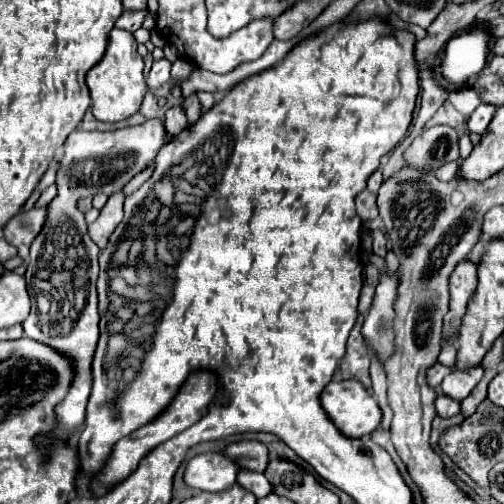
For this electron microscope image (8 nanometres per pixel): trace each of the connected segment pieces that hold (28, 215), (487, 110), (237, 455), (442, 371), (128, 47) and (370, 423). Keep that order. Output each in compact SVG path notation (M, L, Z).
M32 208L28 212L20 212L16 214L4 228L4 238L14 244L18 248L20 258L28 256L28 248L32 244L32 240L38 236L38 232L42 230L44 224L44 216L46 216L46 208Z
M480 104L480 106L472 112L472 116L470 116L470 120L468 120L470 132L484 134L484 130L488 128L494 112L496 112L496 106L492 106L492 104Z
M240 440L234 444L228 444L224 454L232 460L236 460L242 468L264 472L268 466L268 448L258 440Z
M436 362L436 366L432 366L432 368L428 370L428 384L430 384L432 388L438 388L438 386L440 386L440 382L444 380L444 376L448 376L450 372L452 372L452 368L442 366L442 364L438 364L438 362Z
M112 30L104 58L86 74L86 84L92 96L92 114L100 122L122 122L134 116L148 92L144 80L144 62L136 52L136 38L126 30Z
M332 380L324 388L320 402L336 428L348 438L372 434L382 420L376 398L358 380Z

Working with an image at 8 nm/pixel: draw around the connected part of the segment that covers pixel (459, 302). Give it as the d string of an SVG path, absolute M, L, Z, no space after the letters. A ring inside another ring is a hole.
M468 260L460 262L450 276L450 310L444 316L444 330L442 330L444 340L450 336L458 336L462 318L468 310L468 302L476 292L476 286L478 286L476 266Z

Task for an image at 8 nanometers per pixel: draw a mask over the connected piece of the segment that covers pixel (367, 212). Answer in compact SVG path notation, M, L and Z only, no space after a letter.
M362 190L362 192L356 196L356 210L358 210L358 216L360 216L362 220L374 220L374 218L378 218L376 194L370 192L370 190Z

